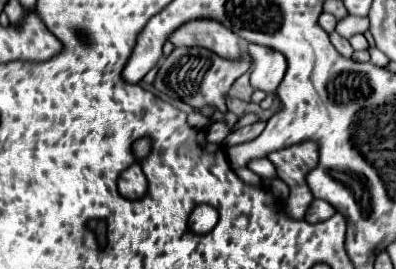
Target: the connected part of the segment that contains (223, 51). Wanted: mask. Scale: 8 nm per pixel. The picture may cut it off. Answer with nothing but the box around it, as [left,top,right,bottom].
[168,18,248,58]

